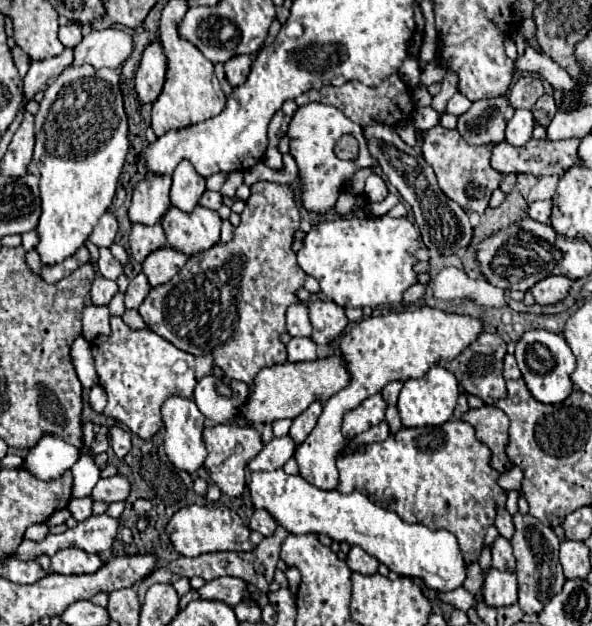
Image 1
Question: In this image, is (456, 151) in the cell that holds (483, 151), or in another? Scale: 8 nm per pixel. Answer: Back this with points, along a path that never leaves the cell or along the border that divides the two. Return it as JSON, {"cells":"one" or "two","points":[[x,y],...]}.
{"cells":"one","points":[[469,154]]}

